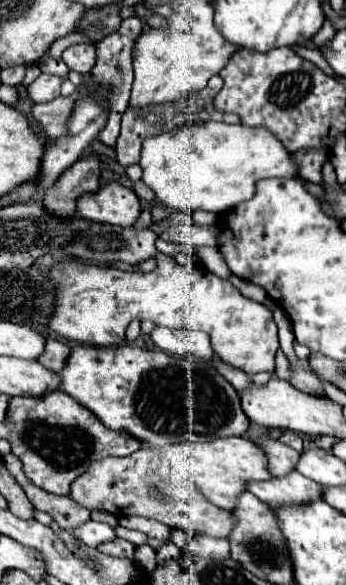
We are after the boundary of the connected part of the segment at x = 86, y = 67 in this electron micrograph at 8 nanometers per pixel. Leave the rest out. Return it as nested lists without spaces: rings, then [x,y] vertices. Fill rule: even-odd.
[[[74,44],[64,50],[62,60],[70,70],[80,72],[80,74],[88,74],[94,66],[94,60],[96,60],[94,44]]]

